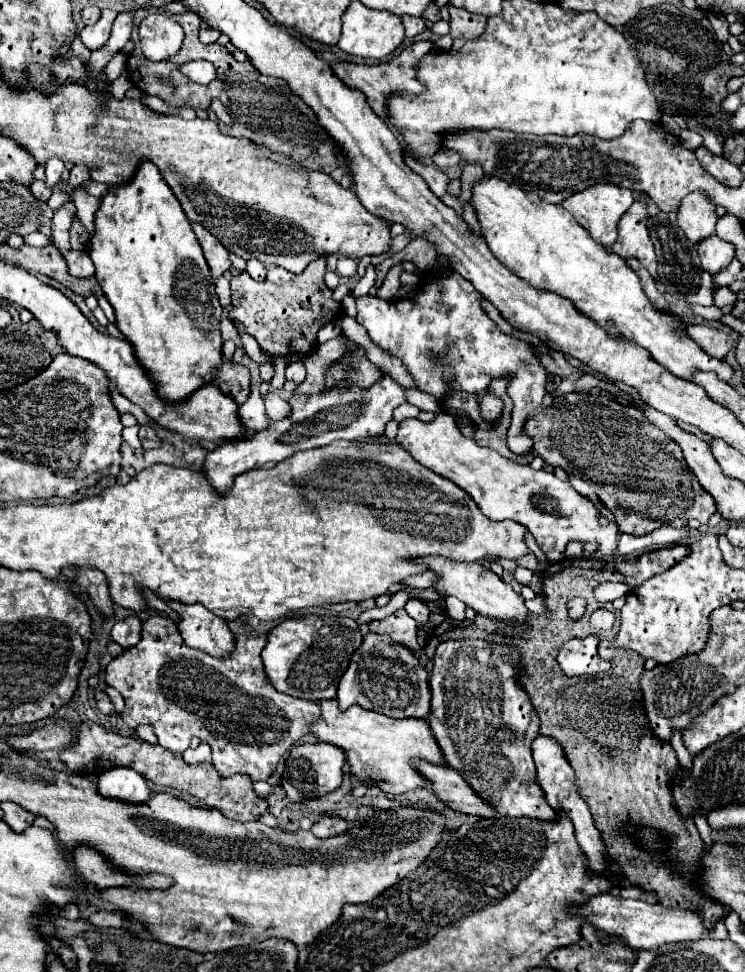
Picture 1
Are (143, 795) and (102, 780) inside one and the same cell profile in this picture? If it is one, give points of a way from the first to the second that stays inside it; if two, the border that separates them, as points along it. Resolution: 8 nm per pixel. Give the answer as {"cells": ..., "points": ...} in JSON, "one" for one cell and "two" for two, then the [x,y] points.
{"cells":"one","points":[[140,785]]}

